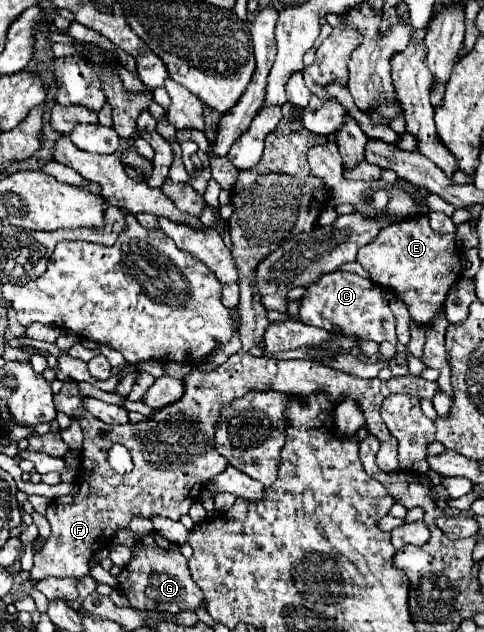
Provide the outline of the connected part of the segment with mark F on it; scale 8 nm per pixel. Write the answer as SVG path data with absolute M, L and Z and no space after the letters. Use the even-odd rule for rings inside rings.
M237 352L233 356L229 356L227 362L223 362L221 366L217 366L215 370L207 372L207 370L199 370L193 368L185 378L185 392L183 398L179 398L175 404L167 404L161 410L155 410L153 416L149 416L145 422L127 422L127 424L103 424L101 420L89 416L89 412L83 408L84 396L80 393L78 384L75 382L65 383L61 392L53 396L55 407L57 410L67 414L69 417L73 415L81 420L81 428L85 434L83 440L83 454L81 454L81 468L79 468L79 492L73 496L71 504L49 504L45 516L51 524L51 538L45 542L43 550L39 554L35 554L35 566L31 570L31 578L35 580L43 580L47 576L55 576L55 578L83 578L89 574L89 560L93 556L93 552L101 550L107 546L107 542L111 542L109 538L115 534L115 530L125 528L129 524L129 520L139 514L139 516L153 516L153 514L161 514L167 516L171 520L179 520L183 514L189 512L191 504L197 500L199 492L205 488L207 480L213 480L213 476L221 474L227 468L227 460L223 460L223 456L219 456L219 452L215 452L215 428L221 416L221 408L231 404L231 400L245 396L251 390L277 390L277 392L285 392L285 394L297 394L297 396L309 396L309 394L327 394L331 404L337 404L339 400L347 400L353 398L363 416L365 416L365 424L369 434L377 436L381 448L377 452L377 466L383 472L395 472L399 462L397 462L397 444L395 444L395 436L391 436L391 432L387 432L387 426L383 424L381 418L381 404L387 396L403 392L409 396L415 396L417 400L433 400L439 386L437 382L427 382L423 378L415 378L415 376L401 376L401 378L391 378L387 382L373 378L373 380L363 380L345 372L337 372L333 368L321 366L319 362L313 360L275 360L275 358L255 358L247 352ZM111 444L123 444L131 458L133 458L133 472L119 476L113 474L111 466L107 464L107 448L111 448Z

